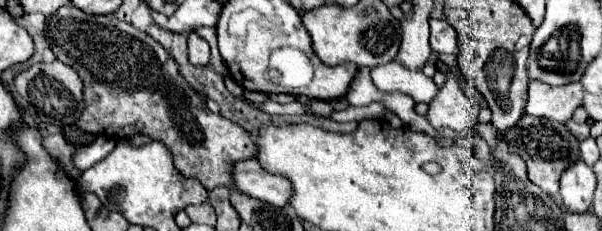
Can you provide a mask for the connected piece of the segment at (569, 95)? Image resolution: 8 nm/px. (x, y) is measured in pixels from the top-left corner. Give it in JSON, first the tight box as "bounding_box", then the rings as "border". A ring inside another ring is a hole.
{"bounding_box":[525,82,583,122],"border":[[[573,82],[569,86],[549,88],[547,84],[529,84],[529,100],[525,112],[531,116],[541,116],[557,122],[571,120],[575,108],[583,104],[583,86],[581,82]]]}

